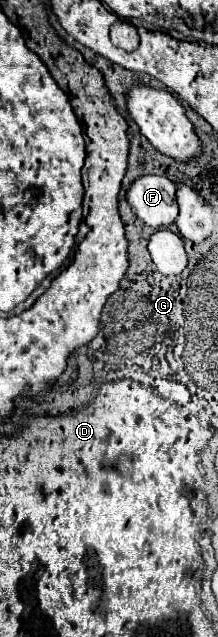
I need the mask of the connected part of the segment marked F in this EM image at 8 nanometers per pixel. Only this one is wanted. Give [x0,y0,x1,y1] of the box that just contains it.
[127,176,175,230]

